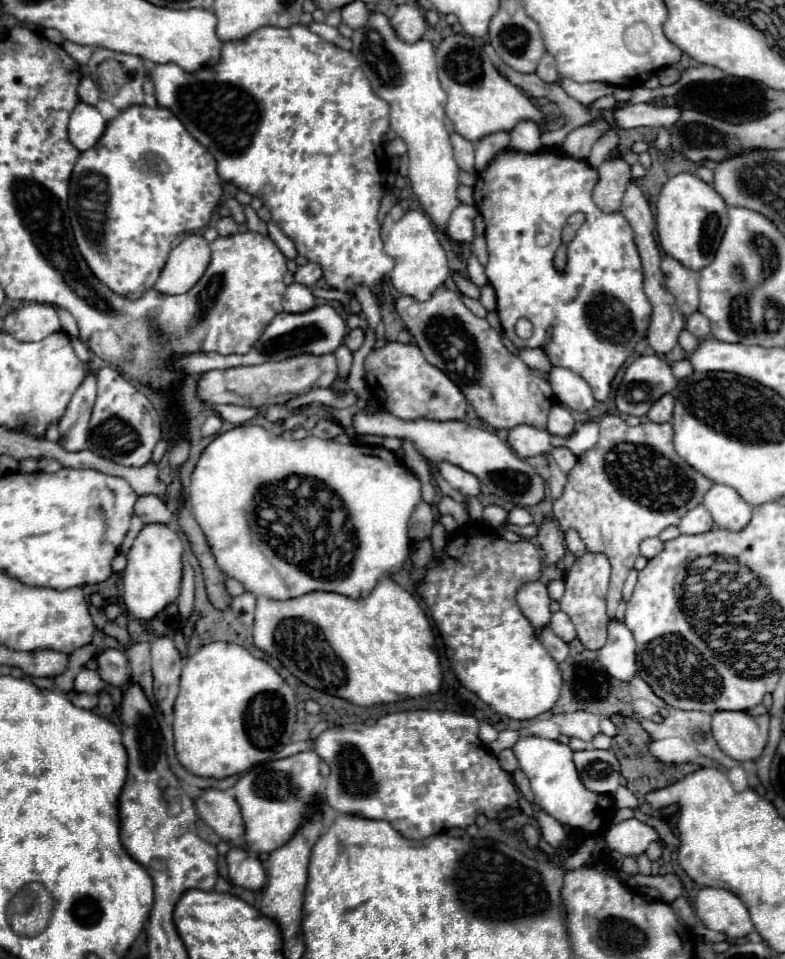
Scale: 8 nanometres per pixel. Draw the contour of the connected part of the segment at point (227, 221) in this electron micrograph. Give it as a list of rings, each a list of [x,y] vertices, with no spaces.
[[[219,218],[215,228],[217,228],[217,232],[221,236],[229,236],[229,234],[235,234],[237,232],[237,224],[235,224],[233,218]]]

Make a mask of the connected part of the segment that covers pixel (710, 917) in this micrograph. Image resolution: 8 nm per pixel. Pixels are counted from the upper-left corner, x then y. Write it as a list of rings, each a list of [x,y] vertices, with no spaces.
[[[701,888],[697,894],[697,918],[727,938],[743,938],[753,932],[753,922],[745,904],[725,888]]]

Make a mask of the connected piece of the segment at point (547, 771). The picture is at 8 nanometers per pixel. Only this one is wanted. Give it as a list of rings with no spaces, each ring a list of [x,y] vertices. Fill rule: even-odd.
[[[523,736],[513,746],[513,752],[519,760],[519,768],[529,776],[535,804],[551,814],[559,824],[583,832],[585,836],[597,836],[609,830],[615,814],[615,802],[609,794],[595,794],[583,786],[573,764],[573,750],[569,746],[539,736]]]

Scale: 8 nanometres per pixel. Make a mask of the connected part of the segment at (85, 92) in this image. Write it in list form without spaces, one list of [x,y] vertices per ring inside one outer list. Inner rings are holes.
[[[83,74],[81,84],[79,84],[79,100],[85,104],[97,104],[99,100],[99,88],[95,86],[95,82],[91,80],[89,74]]]

